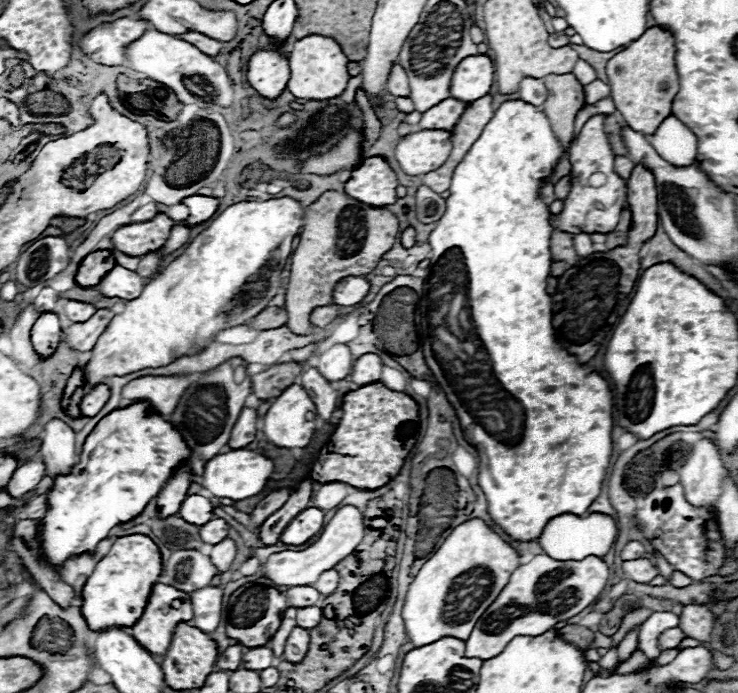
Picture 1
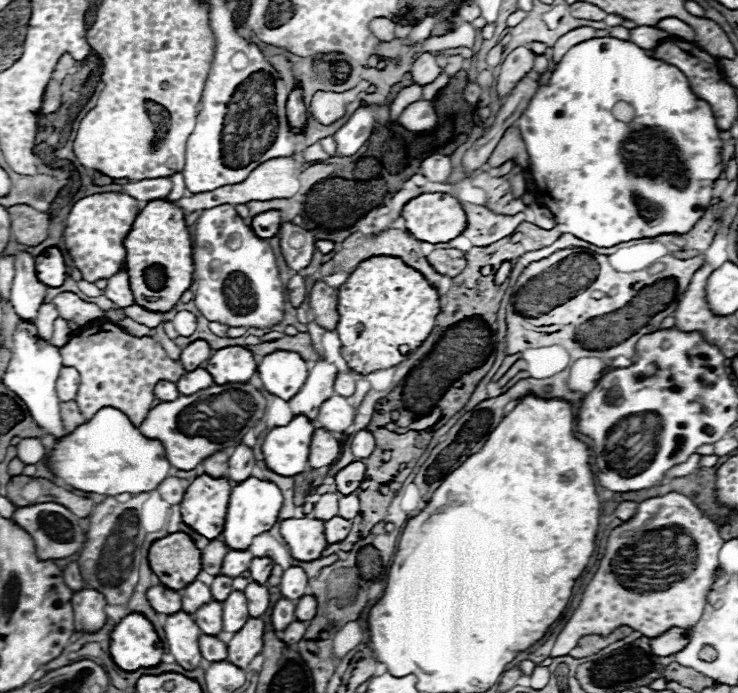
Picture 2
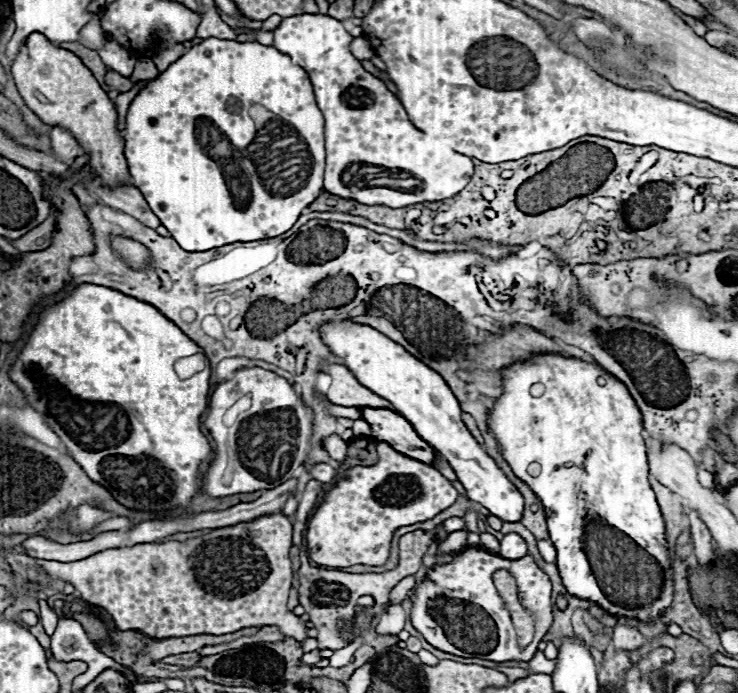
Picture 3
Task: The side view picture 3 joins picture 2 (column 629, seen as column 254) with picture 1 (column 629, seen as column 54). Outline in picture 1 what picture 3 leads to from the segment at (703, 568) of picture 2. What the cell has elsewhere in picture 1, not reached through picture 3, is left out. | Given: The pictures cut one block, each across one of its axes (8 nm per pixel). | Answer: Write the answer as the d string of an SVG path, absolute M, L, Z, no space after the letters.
M646 558L622 562L622 570L624 570L624 576L628 580L640 582L640 584L648 584L652 578L658 576L658 568L650 560L646 560Z

